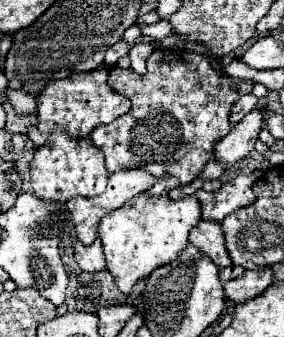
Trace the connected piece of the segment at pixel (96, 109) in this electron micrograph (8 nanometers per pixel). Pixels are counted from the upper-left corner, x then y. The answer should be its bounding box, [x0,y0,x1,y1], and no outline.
[29,70,131,146]

